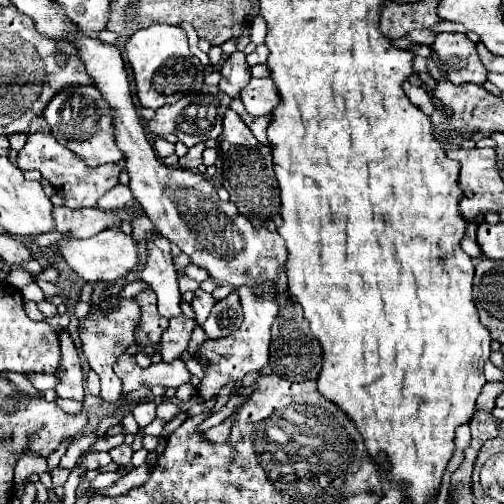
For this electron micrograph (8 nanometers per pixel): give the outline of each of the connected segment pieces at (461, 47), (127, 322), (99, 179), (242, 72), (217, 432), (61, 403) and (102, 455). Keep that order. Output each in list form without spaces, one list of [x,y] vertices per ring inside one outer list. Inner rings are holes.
[[[438,34],[436,42],[432,44],[436,50],[442,70],[452,78],[454,84],[462,82],[474,82],[484,84],[486,82],[486,68],[482,66],[476,44],[468,40],[464,34]]]
[[[92,282],[92,310],[80,320],[80,342],[90,368],[100,376],[100,395],[108,402],[116,402],[122,396],[122,382],[113,371],[114,360],[134,346],[134,330],[138,328],[140,310],[134,298],[120,298],[120,292],[110,294],[108,282]],[[102,306],[102,308],[98,308]]]
[[[50,132],[28,134],[26,146],[18,152],[16,166],[20,170],[38,170],[56,188],[56,192],[66,200],[66,206],[72,210],[96,206],[98,198],[104,196],[108,190],[112,190],[118,184],[118,174],[120,174],[118,164],[102,164],[98,168],[86,166],[86,162],[82,162],[82,158],[78,158],[74,152],[70,152],[62,144],[58,144],[58,140]]]
[[[234,52],[230,54],[230,58],[224,62],[224,66],[220,68],[222,80],[218,84],[218,88],[222,88],[222,92],[226,92],[232,98],[238,98],[240,90],[250,82],[250,66],[246,62],[246,54],[244,52]]]
[[[232,412],[232,416],[228,416],[224,422],[220,422],[218,426],[212,426],[212,428],[208,428],[202,436],[206,436],[206,440],[210,440],[210,442],[214,442],[214,444],[222,444],[222,442],[226,442],[228,438],[230,438],[230,426],[232,426],[232,422],[234,422],[234,412]]]
[[[57,397],[56,404],[66,413],[80,414],[83,411],[83,404],[74,400]]]
[[[92,452],[92,454],[84,456],[82,462],[86,464],[88,470],[102,470],[102,468],[112,464],[112,458],[110,458],[108,452]]]

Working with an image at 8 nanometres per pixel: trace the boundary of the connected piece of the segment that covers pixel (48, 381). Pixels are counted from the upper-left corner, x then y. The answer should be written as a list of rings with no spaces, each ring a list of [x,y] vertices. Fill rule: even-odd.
[[[28,374],[28,380],[32,382],[32,386],[36,390],[50,390],[58,384],[58,378],[52,374],[52,376],[46,376],[46,374]]]

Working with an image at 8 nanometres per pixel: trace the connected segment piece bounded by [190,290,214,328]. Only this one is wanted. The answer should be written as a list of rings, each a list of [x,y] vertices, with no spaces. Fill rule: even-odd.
[[[196,290],[194,292],[194,300],[190,302],[194,312],[196,312],[196,328],[200,328],[204,324],[204,320],[208,318],[212,306],[214,306],[214,298],[202,290]]]

